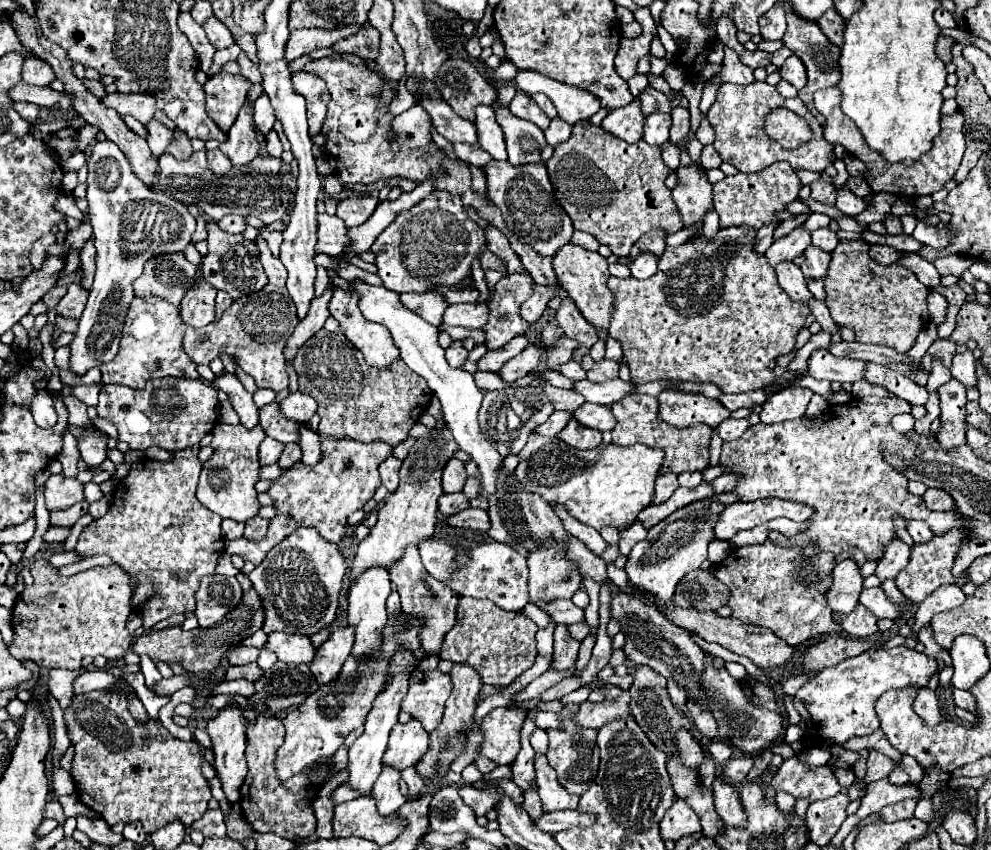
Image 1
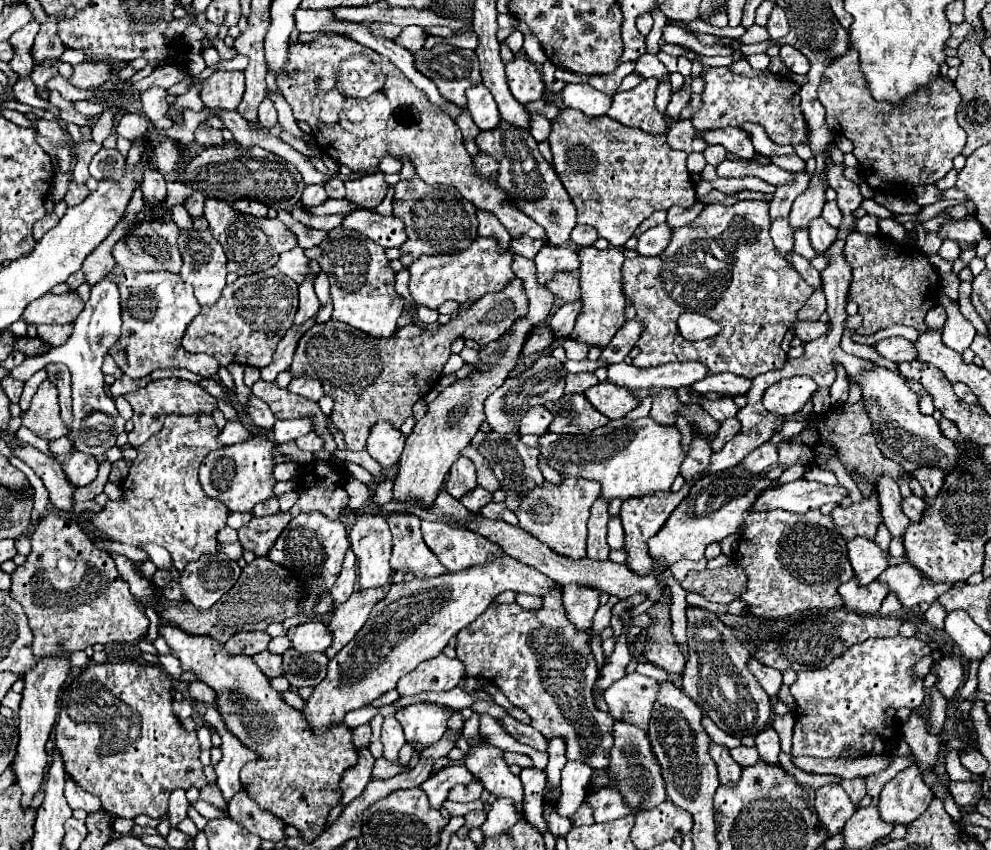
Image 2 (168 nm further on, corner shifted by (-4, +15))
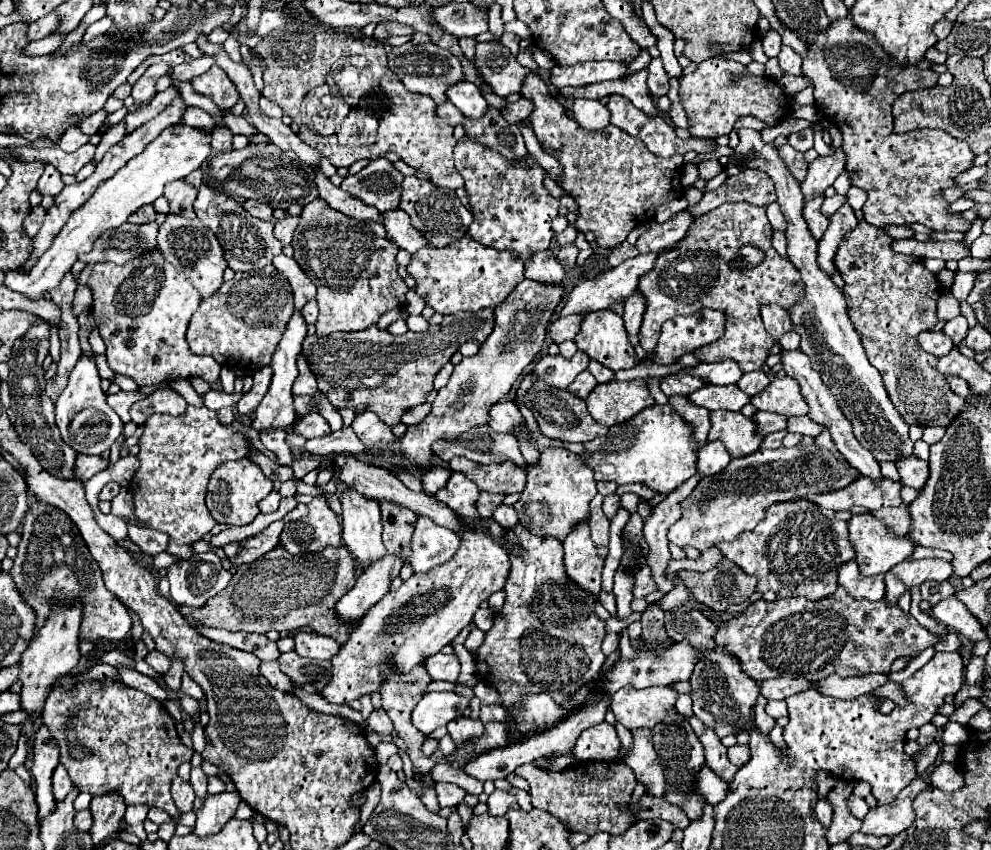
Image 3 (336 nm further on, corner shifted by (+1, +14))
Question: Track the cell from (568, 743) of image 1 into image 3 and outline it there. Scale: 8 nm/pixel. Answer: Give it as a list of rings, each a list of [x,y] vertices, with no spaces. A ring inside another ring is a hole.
[[[516,524],[514,528],[506,530],[504,542],[508,546],[516,544],[522,548],[522,554],[516,554],[508,548],[510,556],[510,574],[506,578],[506,602],[502,610],[494,618],[494,626],[486,632],[486,640],[480,650],[474,654],[474,660],[480,658],[488,666],[486,682],[490,682],[502,696],[504,708],[510,708],[514,702],[524,700],[530,694],[546,692],[556,702],[566,700],[574,692],[578,692],[586,682],[592,682],[594,676],[602,670],[606,656],[600,650],[600,644],[606,636],[602,630],[602,620],[594,612],[596,596],[586,594],[578,584],[566,578],[564,570],[564,550],[558,538],[542,538],[530,534],[524,526]]]

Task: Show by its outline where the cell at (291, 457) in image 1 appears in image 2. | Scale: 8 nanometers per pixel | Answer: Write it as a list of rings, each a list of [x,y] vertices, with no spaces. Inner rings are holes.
[[[307,433],[307,435],[299,437],[299,439],[295,439],[295,443],[297,443],[299,449],[309,451],[309,453],[315,453],[315,451],[323,449],[323,439],[317,433]]]

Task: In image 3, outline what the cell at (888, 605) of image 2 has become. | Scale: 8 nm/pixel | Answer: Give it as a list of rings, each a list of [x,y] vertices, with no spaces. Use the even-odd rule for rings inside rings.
[[[886,572],[884,578],[886,578],[886,598],[884,600],[888,604],[896,604],[898,596],[902,596],[906,592],[906,586],[902,586],[902,582],[898,582],[898,578],[894,578],[894,574],[890,574],[890,572]]]

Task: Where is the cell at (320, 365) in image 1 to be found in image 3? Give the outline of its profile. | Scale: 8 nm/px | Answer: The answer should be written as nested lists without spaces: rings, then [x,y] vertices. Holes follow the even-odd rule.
[[[480,310],[480,312],[462,312],[462,314],[450,314],[444,316],[444,322],[440,326],[430,326],[426,332],[406,332],[402,336],[392,336],[386,330],[378,330],[372,326],[370,330],[362,332],[334,332],[330,336],[306,336],[302,354],[306,356],[316,380],[318,390],[328,396],[330,404],[334,408],[356,408],[358,404],[368,404],[372,412],[380,416],[382,422],[388,426],[394,426],[400,422],[400,416],[418,404],[426,402],[426,396],[432,392],[434,378],[442,370],[442,366],[450,360],[450,356],[458,350],[458,346],[466,340],[478,338],[478,342],[484,342],[490,336],[490,330],[494,326],[494,310]]]

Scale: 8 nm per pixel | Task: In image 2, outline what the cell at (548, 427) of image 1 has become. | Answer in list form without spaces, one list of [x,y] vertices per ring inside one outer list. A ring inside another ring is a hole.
[[[533,407],[529,409],[523,419],[519,421],[519,433],[525,435],[525,433],[531,433],[531,435],[541,435],[549,429],[553,421],[553,413],[545,407]]]

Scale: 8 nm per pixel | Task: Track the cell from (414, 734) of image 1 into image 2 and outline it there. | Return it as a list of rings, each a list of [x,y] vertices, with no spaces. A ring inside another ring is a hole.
[[[417,703],[395,713],[395,719],[401,723],[405,731],[405,739],[409,743],[419,743],[429,747],[437,743],[447,731],[449,711],[435,703]]]

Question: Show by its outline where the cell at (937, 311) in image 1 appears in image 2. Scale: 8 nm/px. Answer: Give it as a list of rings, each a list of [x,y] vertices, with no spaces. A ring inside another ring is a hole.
[[[947,295],[939,297],[939,303],[945,307],[947,311],[947,323],[943,327],[943,343],[947,347],[951,347],[953,351],[963,353],[965,349],[969,349],[973,337],[975,337],[975,327],[961,315],[957,301],[949,299]]]

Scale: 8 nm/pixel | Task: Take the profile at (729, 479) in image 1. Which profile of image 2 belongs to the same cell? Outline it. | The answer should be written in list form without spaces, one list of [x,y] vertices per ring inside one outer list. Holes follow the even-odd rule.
[[[763,443],[759,449],[751,451],[745,459],[743,459],[743,465],[739,465],[743,471],[751,473],[751,475],[757,475],[757,473],[763,473],[771,467],[777,465],[777,451],[775,451],[775,445],[773,443]]]

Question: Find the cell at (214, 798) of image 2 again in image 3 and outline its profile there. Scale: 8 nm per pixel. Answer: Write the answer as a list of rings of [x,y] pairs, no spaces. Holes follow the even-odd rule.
[[[192,768],[190,772],[190,784],[194,788],[194,792],[200,796],[200,798],[206,798],[206,786],[208,786],[208,776],[202,772],[202,768]]]

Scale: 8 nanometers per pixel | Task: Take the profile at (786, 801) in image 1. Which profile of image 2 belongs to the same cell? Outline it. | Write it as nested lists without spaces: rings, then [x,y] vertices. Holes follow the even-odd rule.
[[[767,727],[763,729],[757,737],[755,737],[755,749],[759,751],[761,759],[765,763],[771,763],[771,765],[779,765],[777,761],[777,755],[779,755],[779,733],[773,729],[773,727]]]

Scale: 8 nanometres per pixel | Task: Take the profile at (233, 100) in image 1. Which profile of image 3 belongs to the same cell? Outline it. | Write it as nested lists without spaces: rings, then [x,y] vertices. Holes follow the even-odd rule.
[[[212,66],[206,74],[192,80],[196,92],[212,98],[220,110],[230,110],[238,102],[236,86],[230,82],[226,72],[220,66]]]

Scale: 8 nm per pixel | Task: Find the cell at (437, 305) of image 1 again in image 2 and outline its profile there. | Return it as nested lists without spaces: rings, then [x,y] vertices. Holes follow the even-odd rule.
[[[477,237],[463,253],[419,257],[415,265],[409,267],[409,293],[417,305],[425,305],[429,309],[437,309],[449,299],[457,303],[477,301],[485,293],[501,291],[509,279],[513,279],[515,273],[511,269],[511,261],[511,253],[497,251],[495,237]]]

